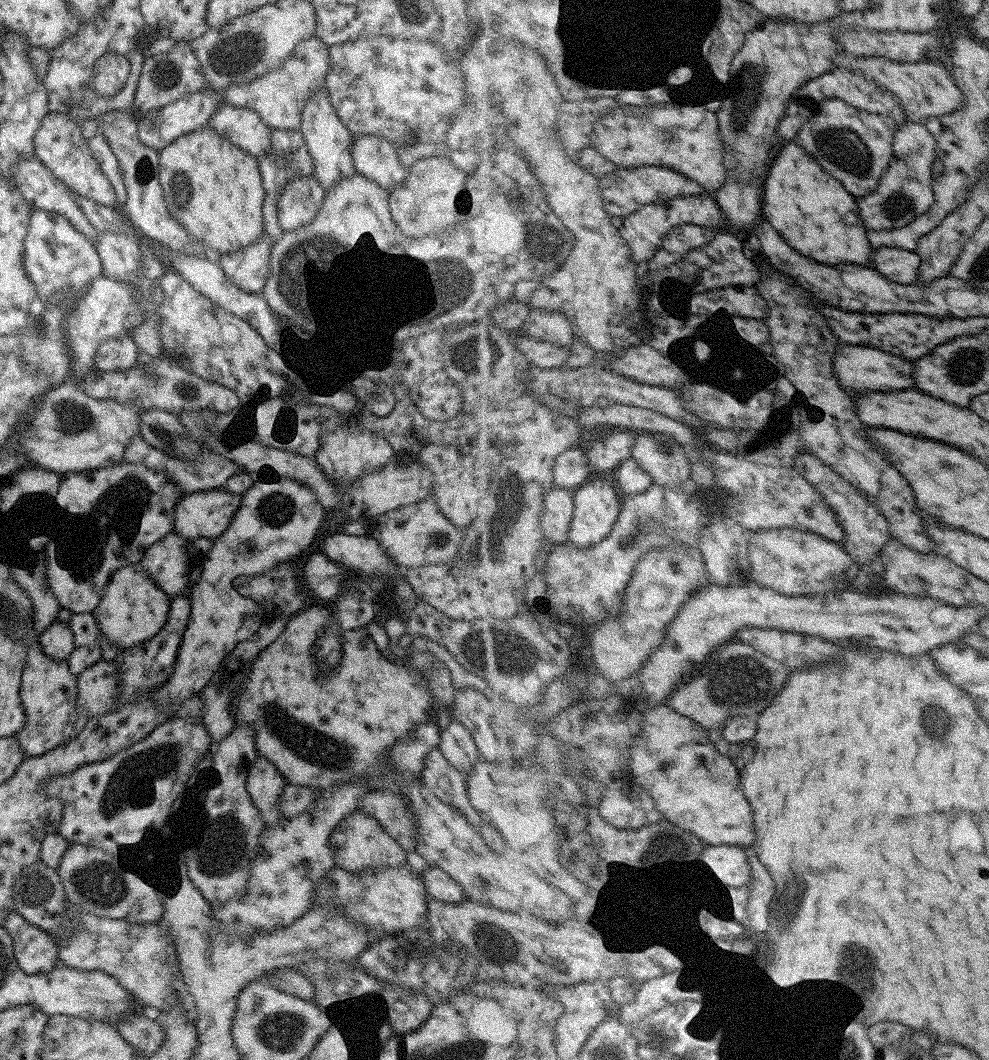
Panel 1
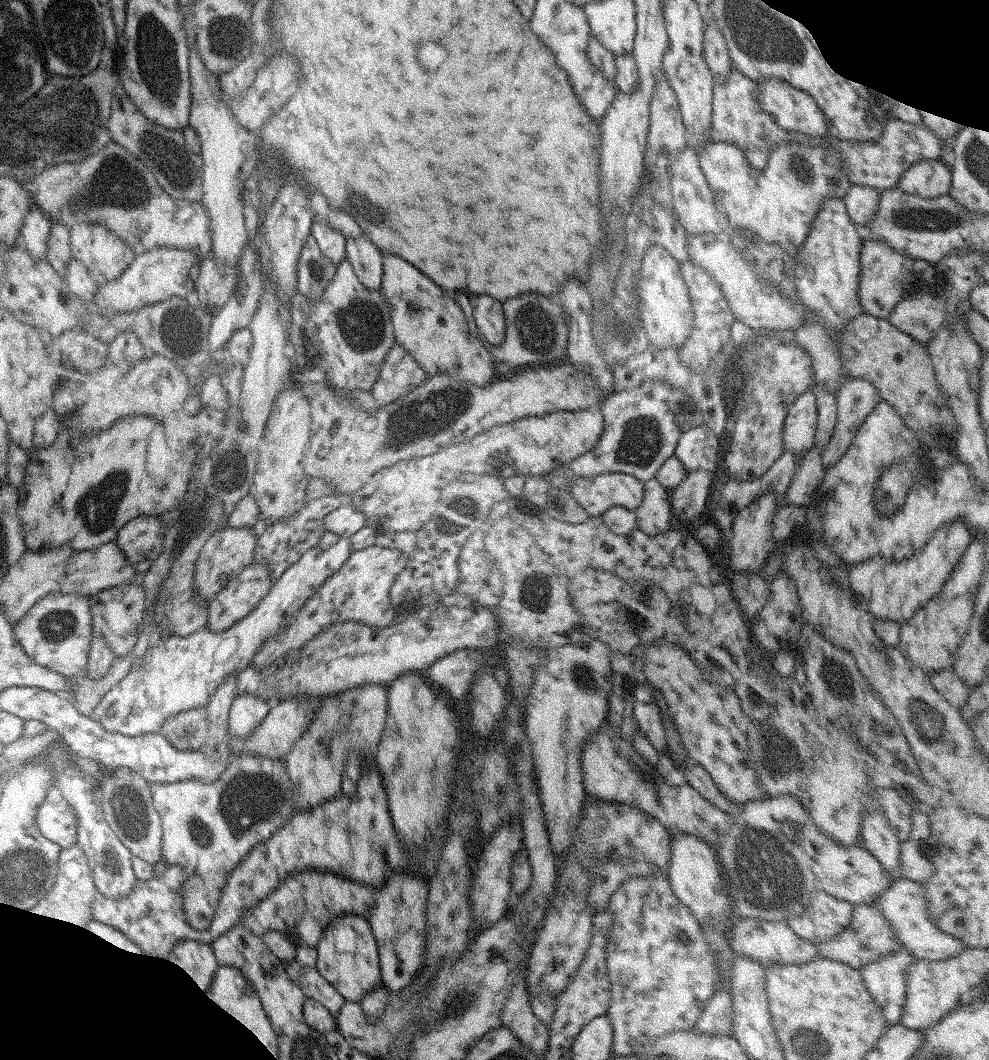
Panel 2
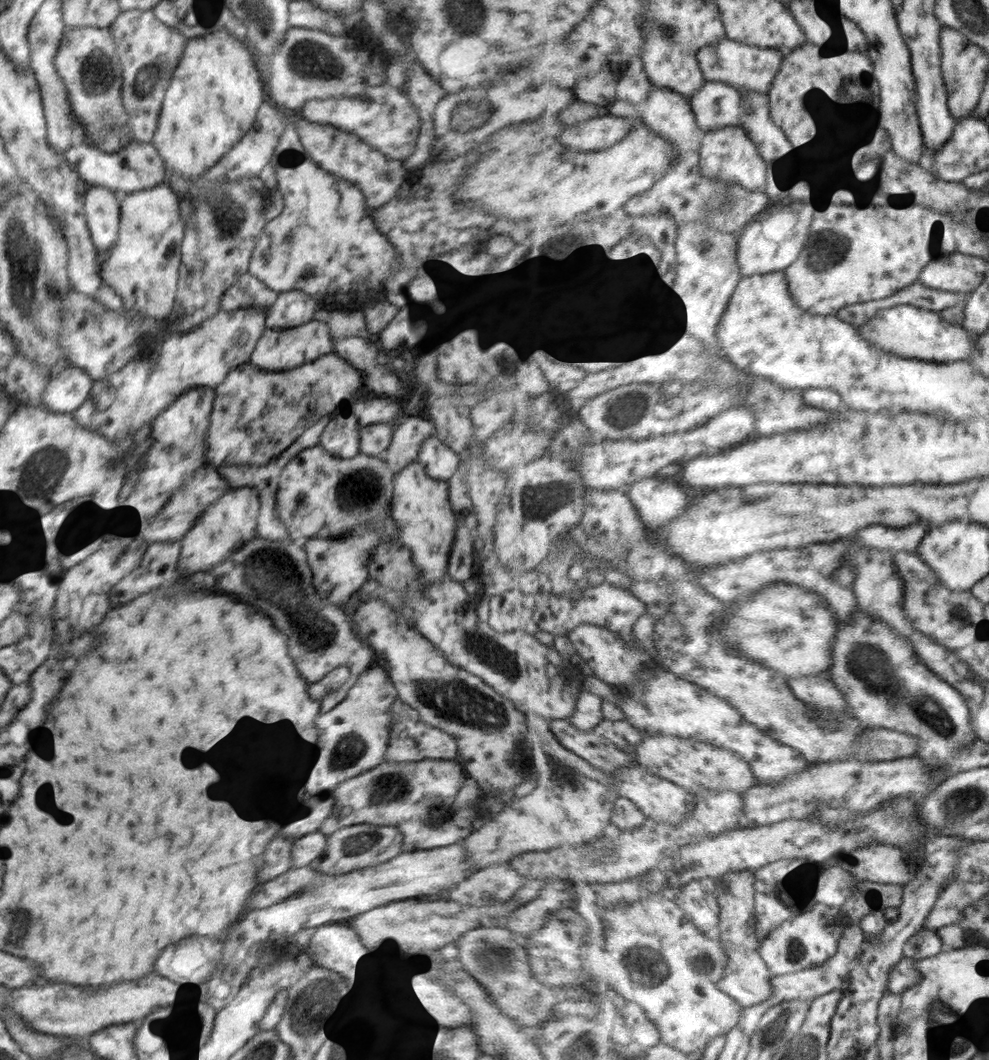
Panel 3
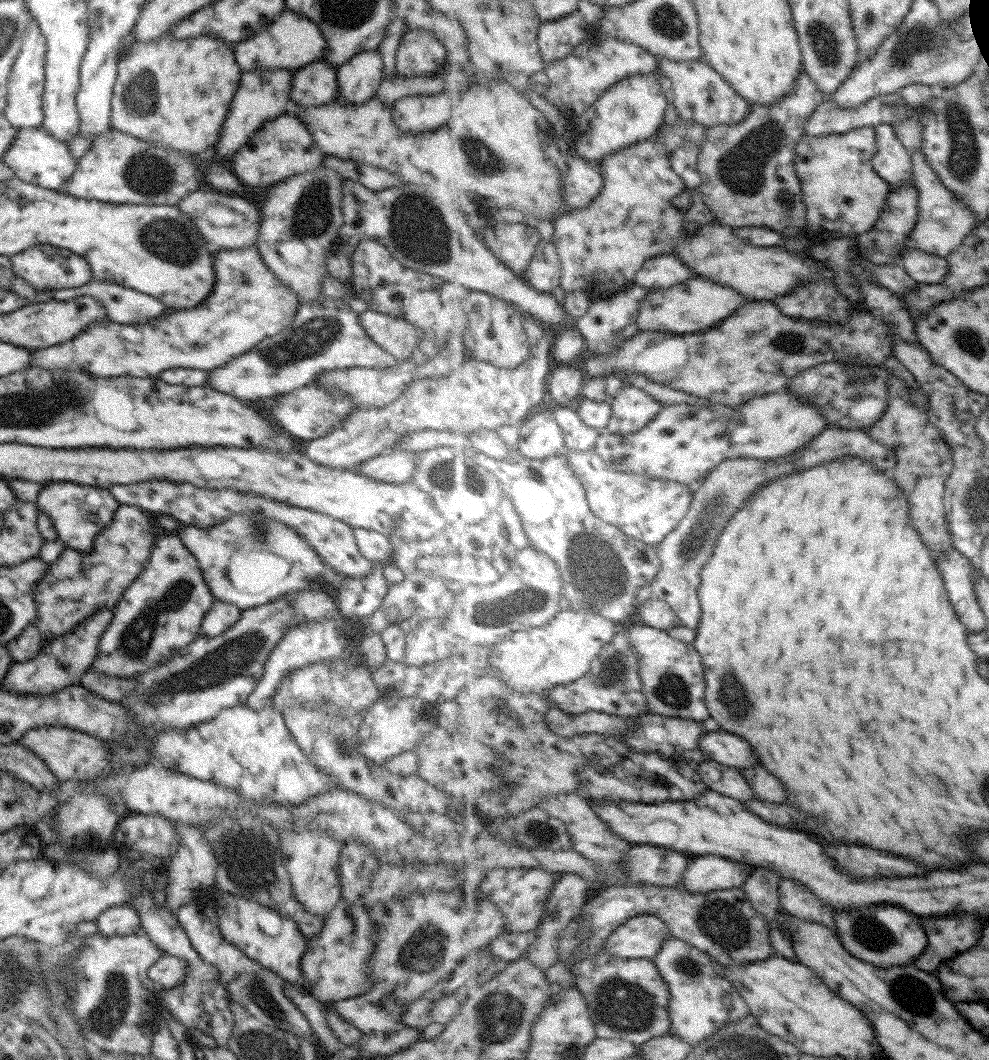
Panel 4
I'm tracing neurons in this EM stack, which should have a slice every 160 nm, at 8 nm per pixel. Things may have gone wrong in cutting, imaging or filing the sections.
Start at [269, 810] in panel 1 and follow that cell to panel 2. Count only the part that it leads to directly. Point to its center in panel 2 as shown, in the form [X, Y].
[243, 714]

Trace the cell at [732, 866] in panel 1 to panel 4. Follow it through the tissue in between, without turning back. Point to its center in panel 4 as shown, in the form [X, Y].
[728, 749]

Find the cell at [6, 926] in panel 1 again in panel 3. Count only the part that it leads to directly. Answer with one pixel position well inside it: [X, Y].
[980, 860]

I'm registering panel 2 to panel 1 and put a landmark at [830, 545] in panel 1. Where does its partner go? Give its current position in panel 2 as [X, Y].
[672, 284]

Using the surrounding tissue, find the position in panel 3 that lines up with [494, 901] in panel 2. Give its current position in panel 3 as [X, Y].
[855, 417]

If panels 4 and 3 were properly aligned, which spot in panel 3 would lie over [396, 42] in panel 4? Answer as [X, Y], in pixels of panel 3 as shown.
[617, 67]

